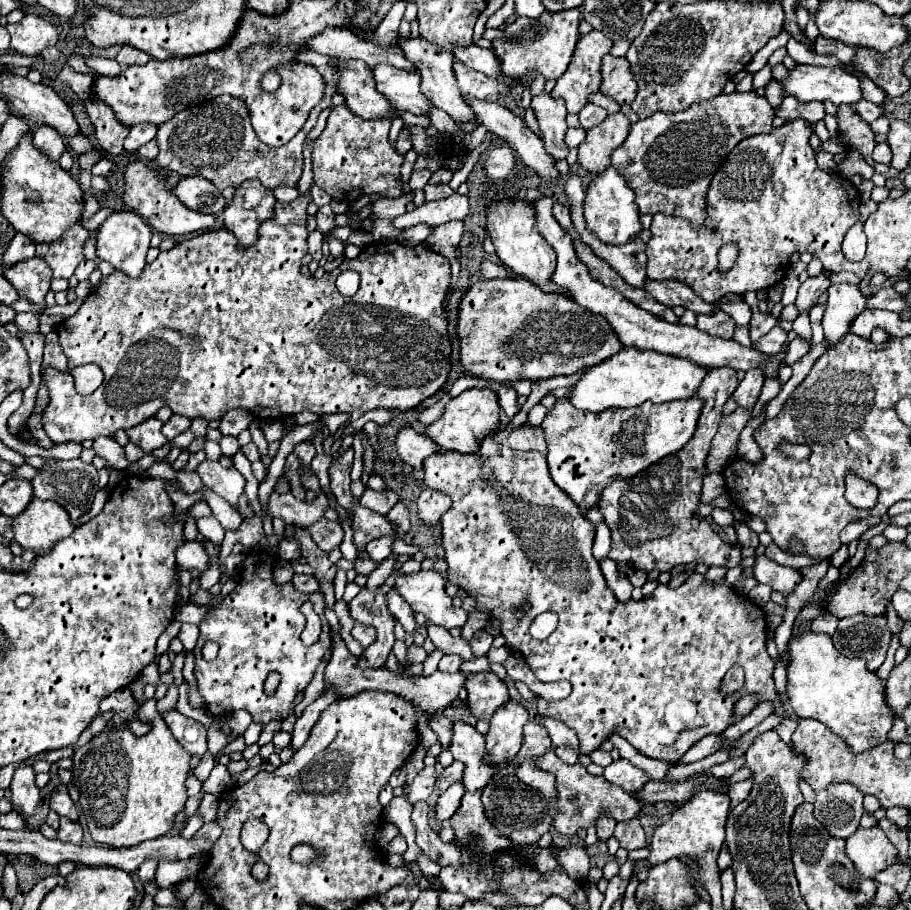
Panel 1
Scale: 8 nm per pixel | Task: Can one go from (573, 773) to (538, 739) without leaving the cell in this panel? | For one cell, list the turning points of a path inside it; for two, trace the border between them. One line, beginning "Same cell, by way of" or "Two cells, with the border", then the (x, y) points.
Two cells, with the border (558, 796), (555, 776), (551, 775), (551, 772), (543, 771), (534, 763), (539, 760), (539, 757), (544, 757), (546, 752), (554, 749)

